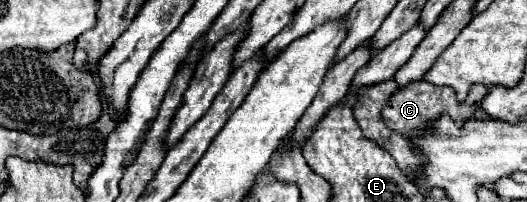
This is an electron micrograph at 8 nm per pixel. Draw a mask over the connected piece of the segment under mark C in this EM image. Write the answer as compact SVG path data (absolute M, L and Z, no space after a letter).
M418 80L418 82L412 82L404 88L398 88L390 100L386 102L386 106L382 108L382 120L384 124L388 124L388 128L400 132L400 134L412 134L412 132L420 132L430 120L436 120L436 116L440 116L442 112L448 112L452 116L452 120L458 120L460 124L470 120L478 108L478 104L482 102L484 94L488 92L486 86L482 84L474 84L470 88L470 94L464 102L458 102L456 100L456 94L452 88L448 86L434 86L426 80Z

